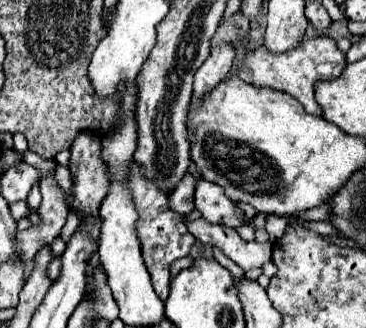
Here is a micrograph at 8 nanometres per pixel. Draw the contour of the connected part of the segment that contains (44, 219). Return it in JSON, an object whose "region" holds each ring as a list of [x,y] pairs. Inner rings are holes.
{"region":[[[54,171],[40,181],[40,193],[44,197],[38,211],[40,223],[26,231],[18,231],[16,235],[16,245],[22,255],[22,261],[32,259],[44,245],[52,245],[52,241],[60,235],[60,229],[64,227],[70,211],[64,201],[62,189],[54,179]]]}

